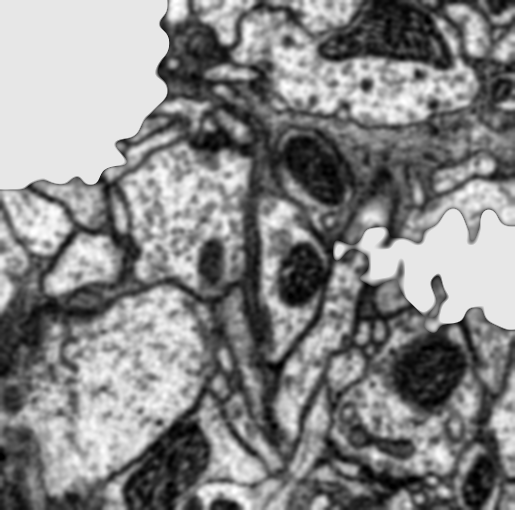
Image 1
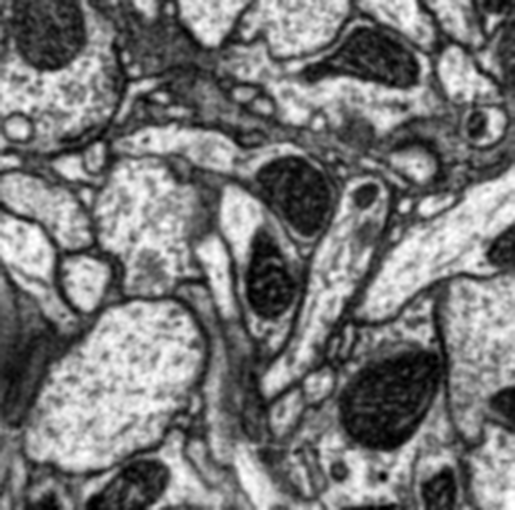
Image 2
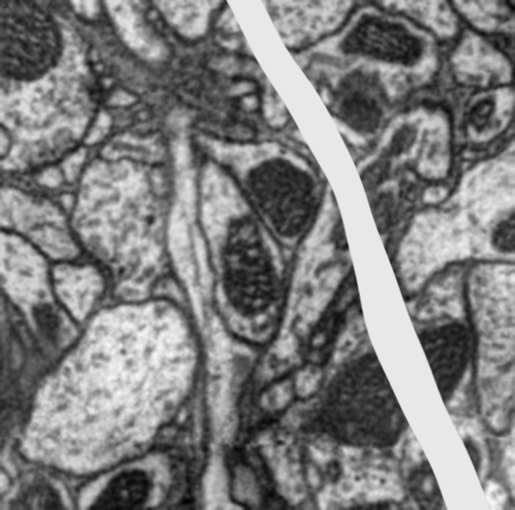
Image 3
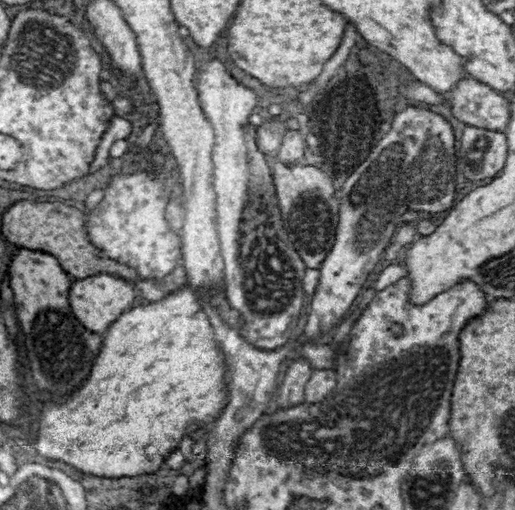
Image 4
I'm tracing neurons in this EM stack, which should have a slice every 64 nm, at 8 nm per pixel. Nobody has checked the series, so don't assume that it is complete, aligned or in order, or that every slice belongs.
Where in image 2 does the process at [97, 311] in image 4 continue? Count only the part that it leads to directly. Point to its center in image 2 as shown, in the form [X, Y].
[84, 280]

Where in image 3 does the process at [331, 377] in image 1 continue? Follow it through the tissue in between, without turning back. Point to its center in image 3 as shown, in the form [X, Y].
[307, 380]

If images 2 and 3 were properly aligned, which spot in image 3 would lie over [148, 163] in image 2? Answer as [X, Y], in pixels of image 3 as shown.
[123, 169]

